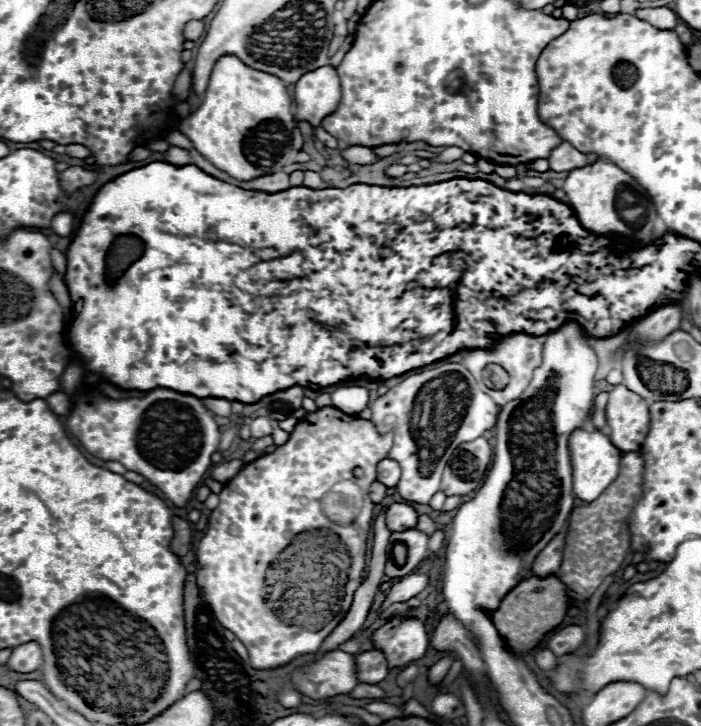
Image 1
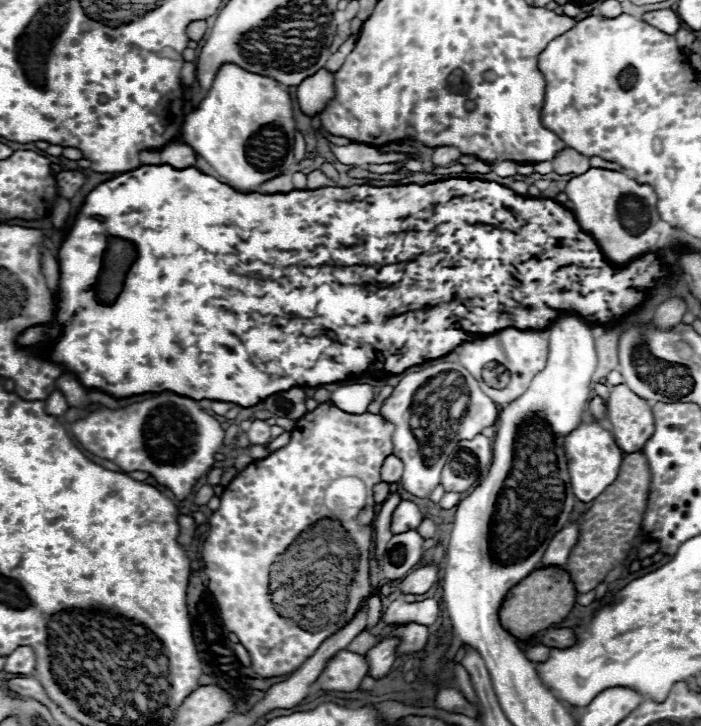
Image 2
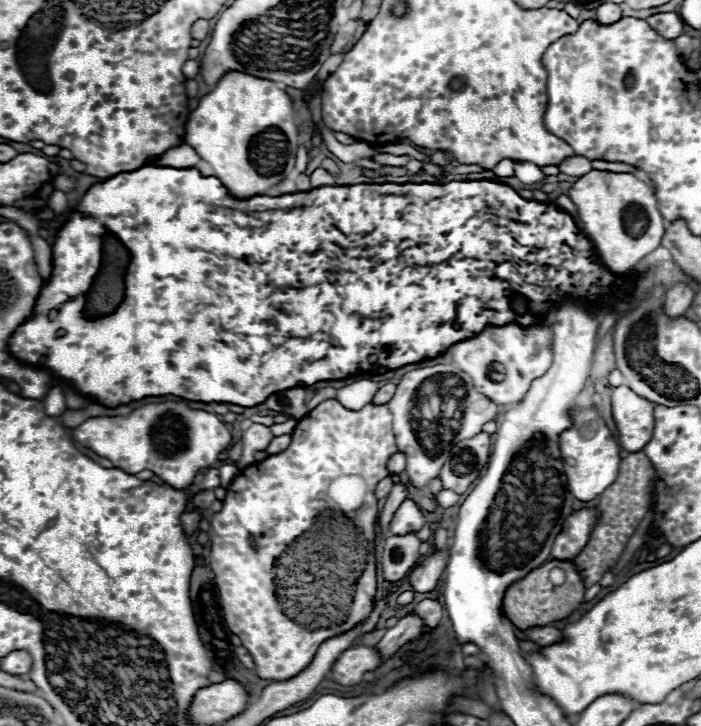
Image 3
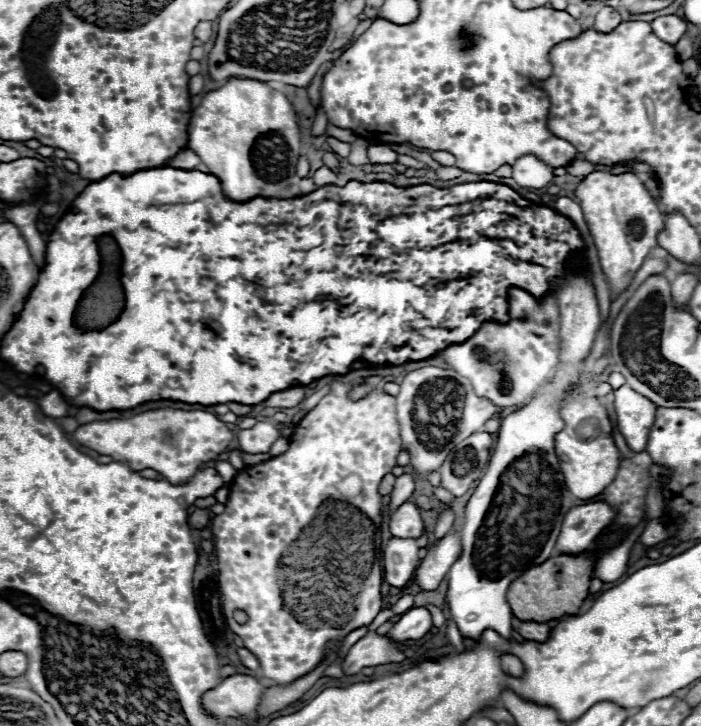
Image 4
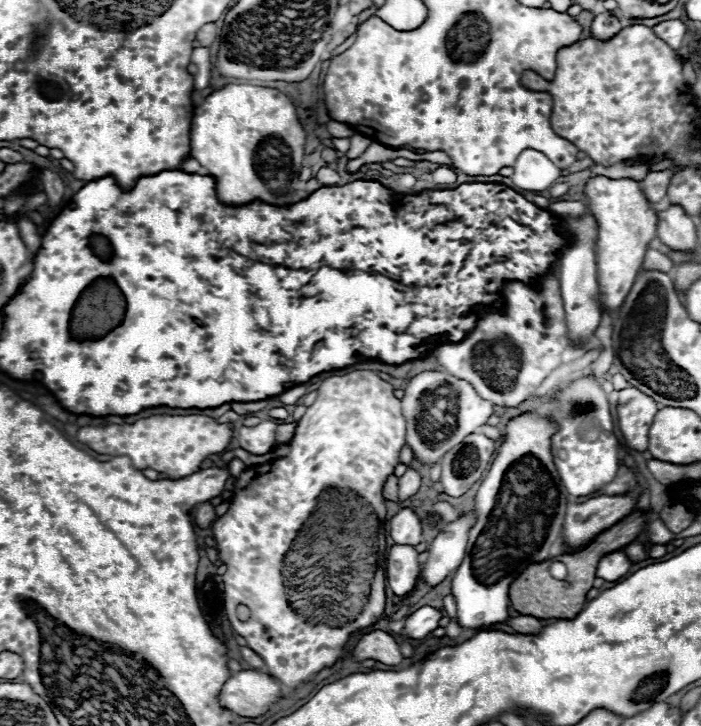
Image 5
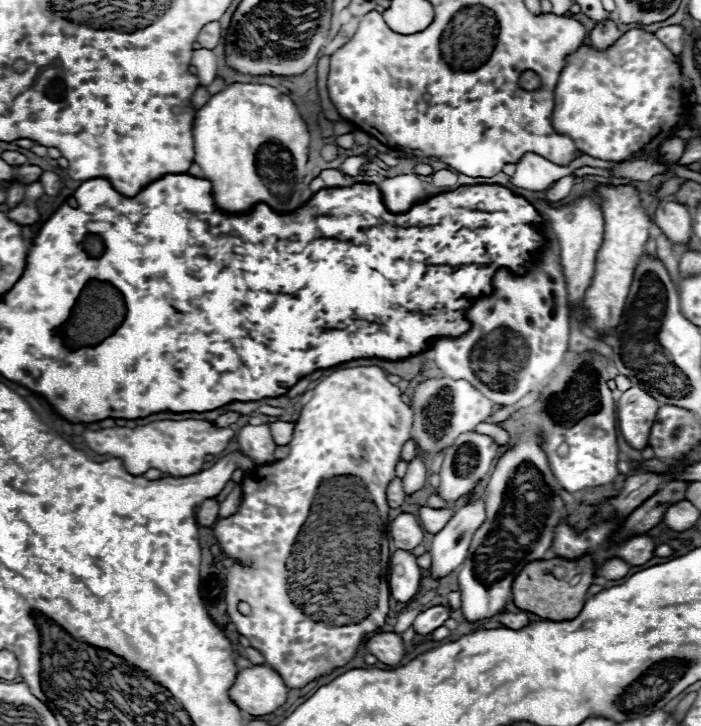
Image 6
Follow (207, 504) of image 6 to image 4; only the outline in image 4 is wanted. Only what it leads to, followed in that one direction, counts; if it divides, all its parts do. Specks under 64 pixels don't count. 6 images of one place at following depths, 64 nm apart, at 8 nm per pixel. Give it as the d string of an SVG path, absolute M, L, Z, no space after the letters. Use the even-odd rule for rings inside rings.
M194 508L188 516L188 524L190 528L200 528L200 526L208 526L210 522L210 510L206 508Z

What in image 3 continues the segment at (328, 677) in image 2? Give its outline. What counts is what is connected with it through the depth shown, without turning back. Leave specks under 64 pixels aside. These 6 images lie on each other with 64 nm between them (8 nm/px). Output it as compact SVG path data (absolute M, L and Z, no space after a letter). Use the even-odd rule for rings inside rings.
M354 646L340 654L330 670L330 678L342 686L352 686L362 682L362 674L376 670L382 664L376 646Z

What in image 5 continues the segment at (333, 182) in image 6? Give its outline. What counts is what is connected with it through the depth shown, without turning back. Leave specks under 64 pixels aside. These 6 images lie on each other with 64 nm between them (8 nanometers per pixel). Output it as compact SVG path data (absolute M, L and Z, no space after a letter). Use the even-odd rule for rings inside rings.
M320 168L318 174L316 174L316 178L318 178L318 182L322 186L343 186L347 184L334 168Z

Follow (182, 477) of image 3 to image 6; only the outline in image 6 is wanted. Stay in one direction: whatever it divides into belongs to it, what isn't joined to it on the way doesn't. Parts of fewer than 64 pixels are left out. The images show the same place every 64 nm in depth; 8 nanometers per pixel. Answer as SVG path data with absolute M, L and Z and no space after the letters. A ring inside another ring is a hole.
M162 420L138 428L106 428L106 430L86 430L86 444L98 454L110 454L124 462L126 472L132 476L142 476L146 470L156 468L170 476L190 476L200 472L206 454L220 454L226 450L234 438L232 428L216 428L206 420Z

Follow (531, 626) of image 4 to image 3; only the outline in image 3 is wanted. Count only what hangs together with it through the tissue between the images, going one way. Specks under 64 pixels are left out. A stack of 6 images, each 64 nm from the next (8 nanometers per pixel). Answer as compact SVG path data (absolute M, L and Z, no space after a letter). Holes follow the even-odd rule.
M536 626L536 628L530 628L524 632L524 636L540 646L550 646L554 642L558 642L562 638L560 630L558 628L552 628L552 626Z

